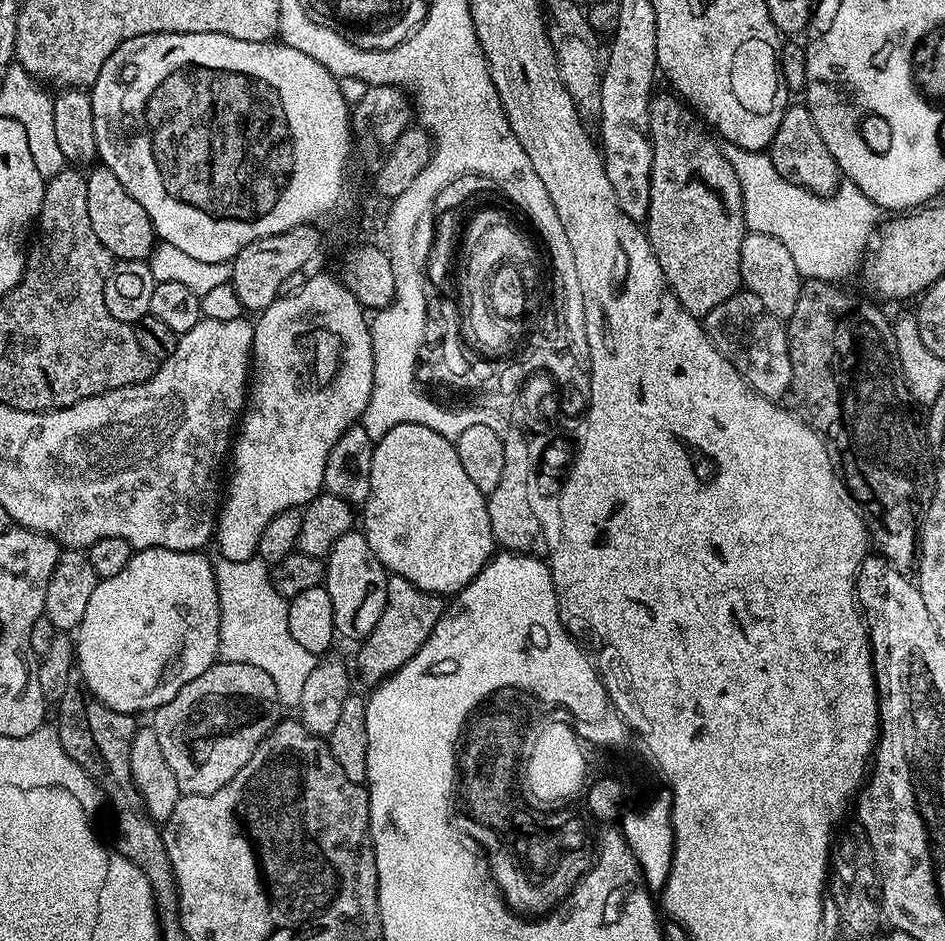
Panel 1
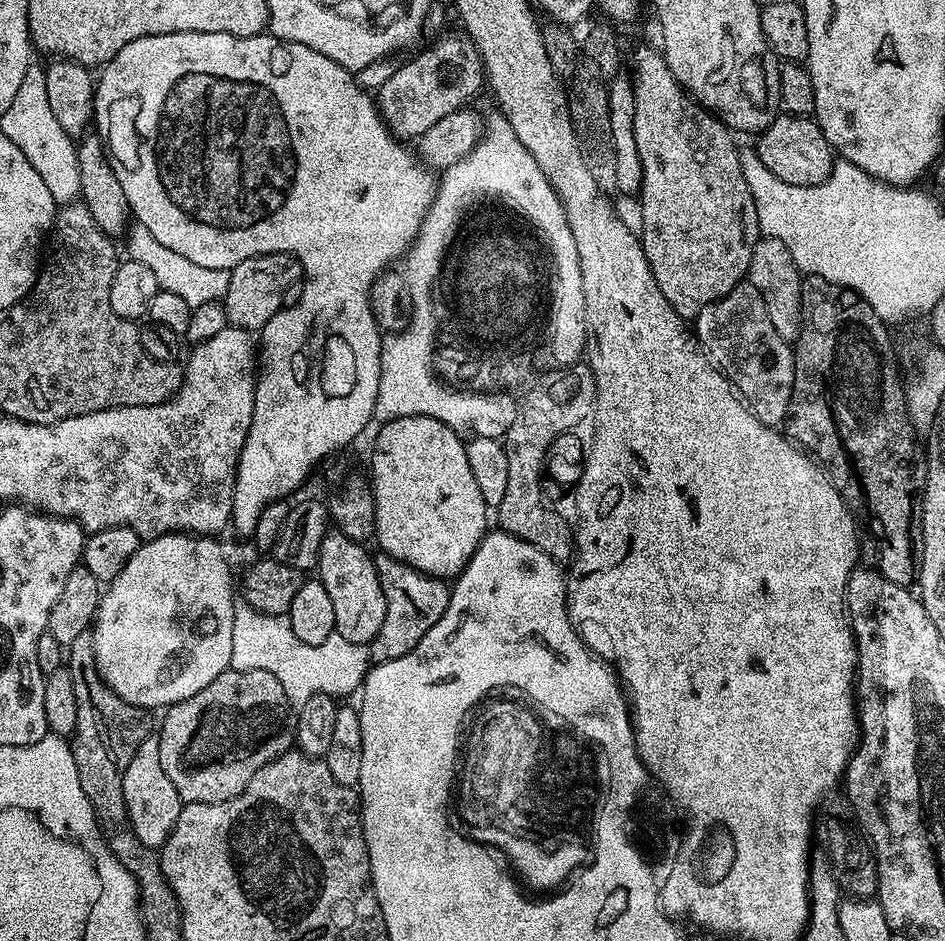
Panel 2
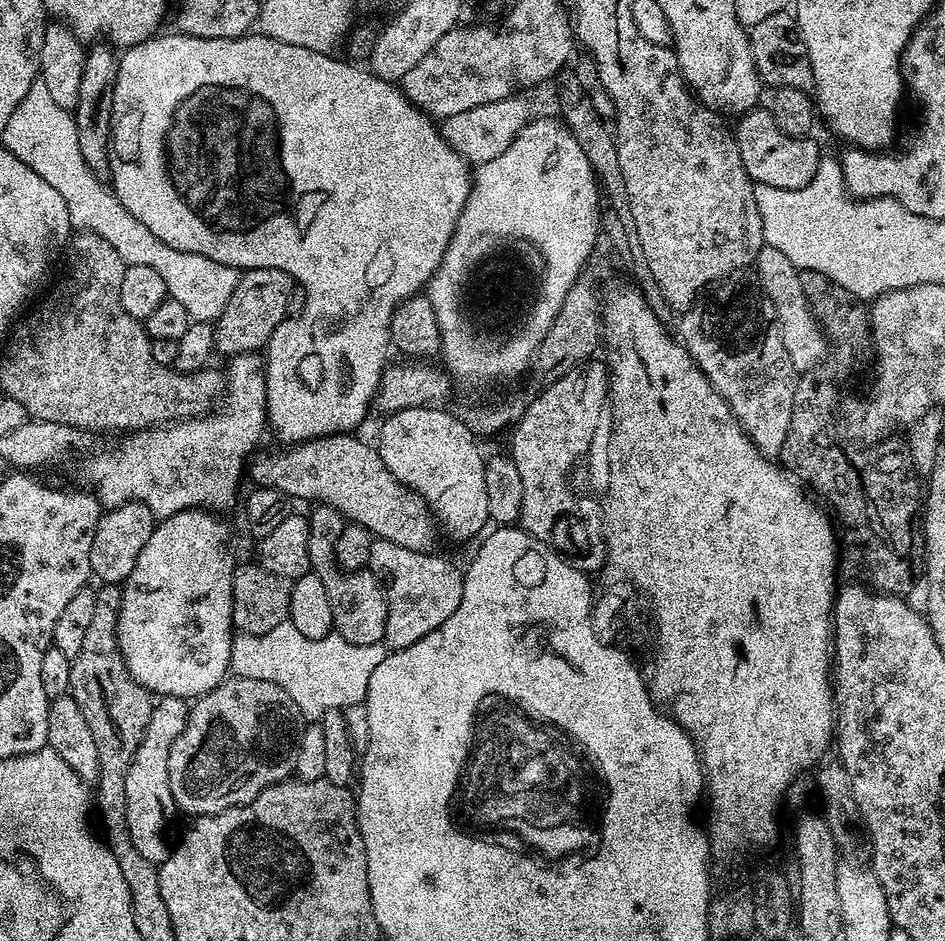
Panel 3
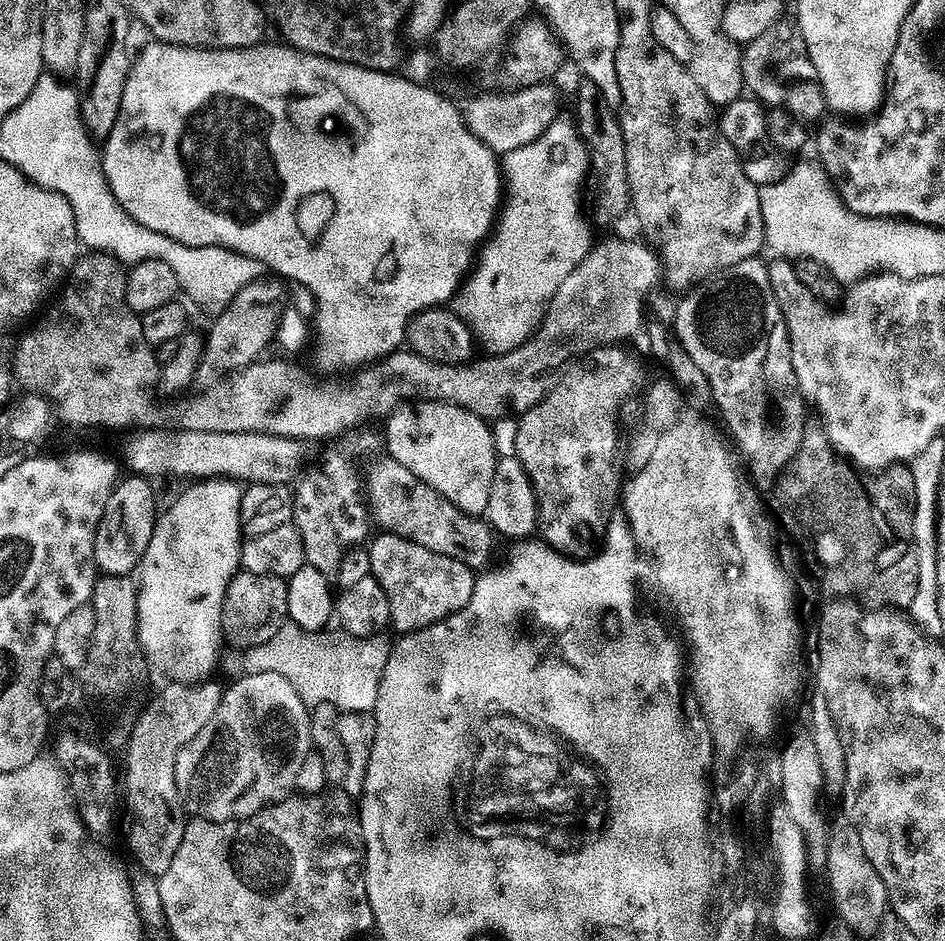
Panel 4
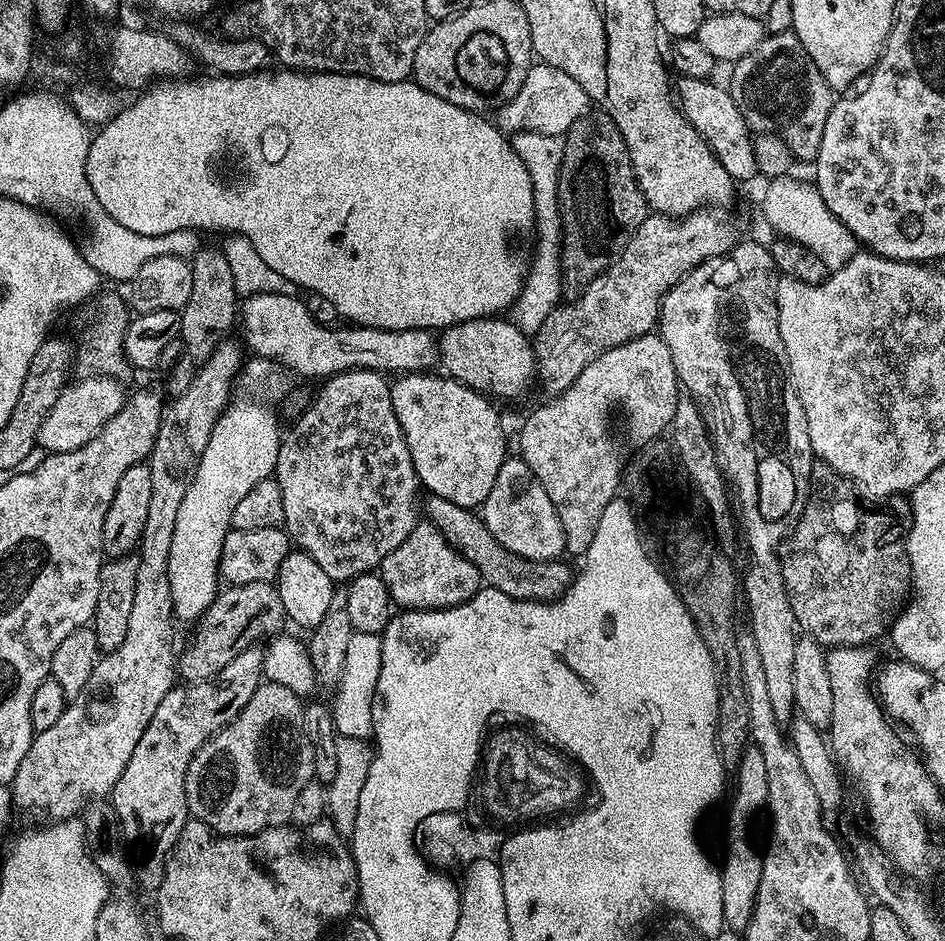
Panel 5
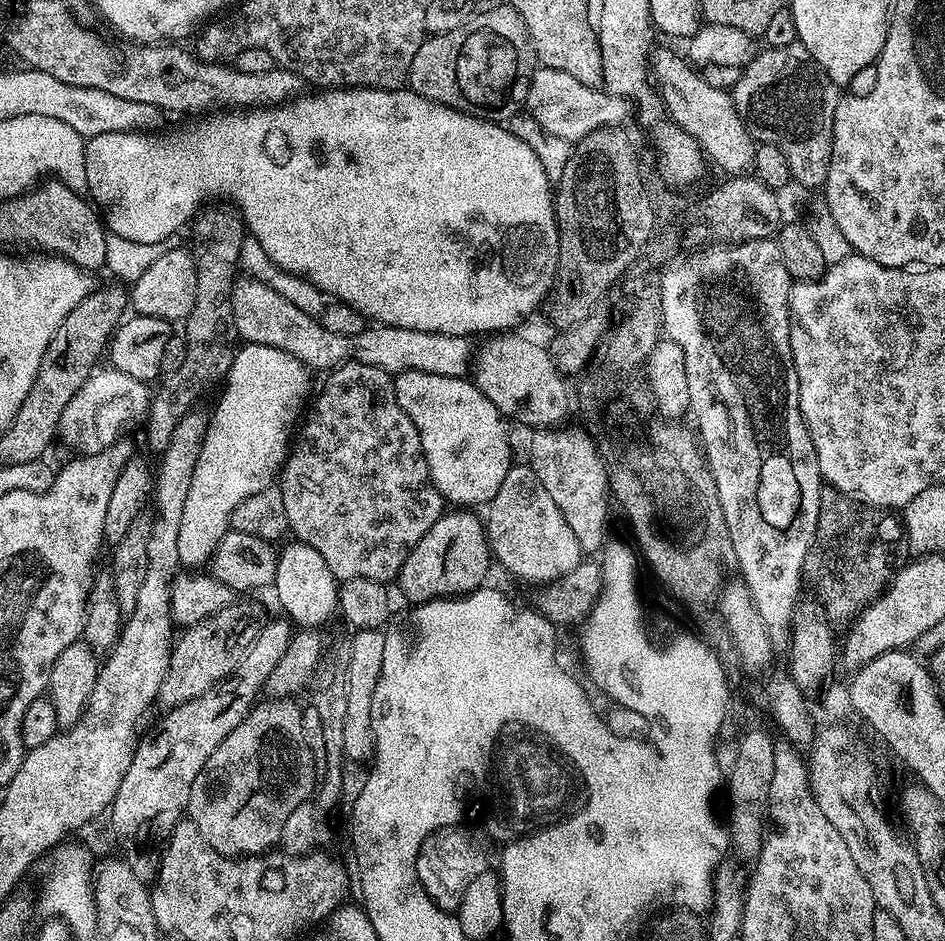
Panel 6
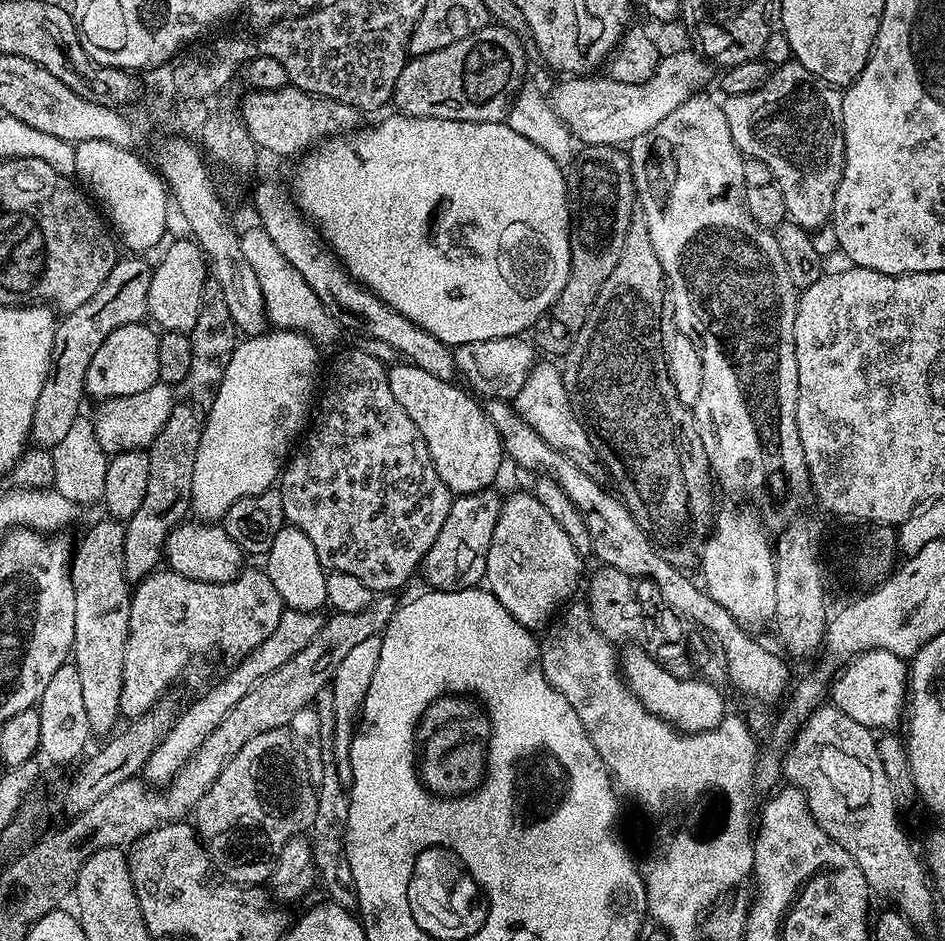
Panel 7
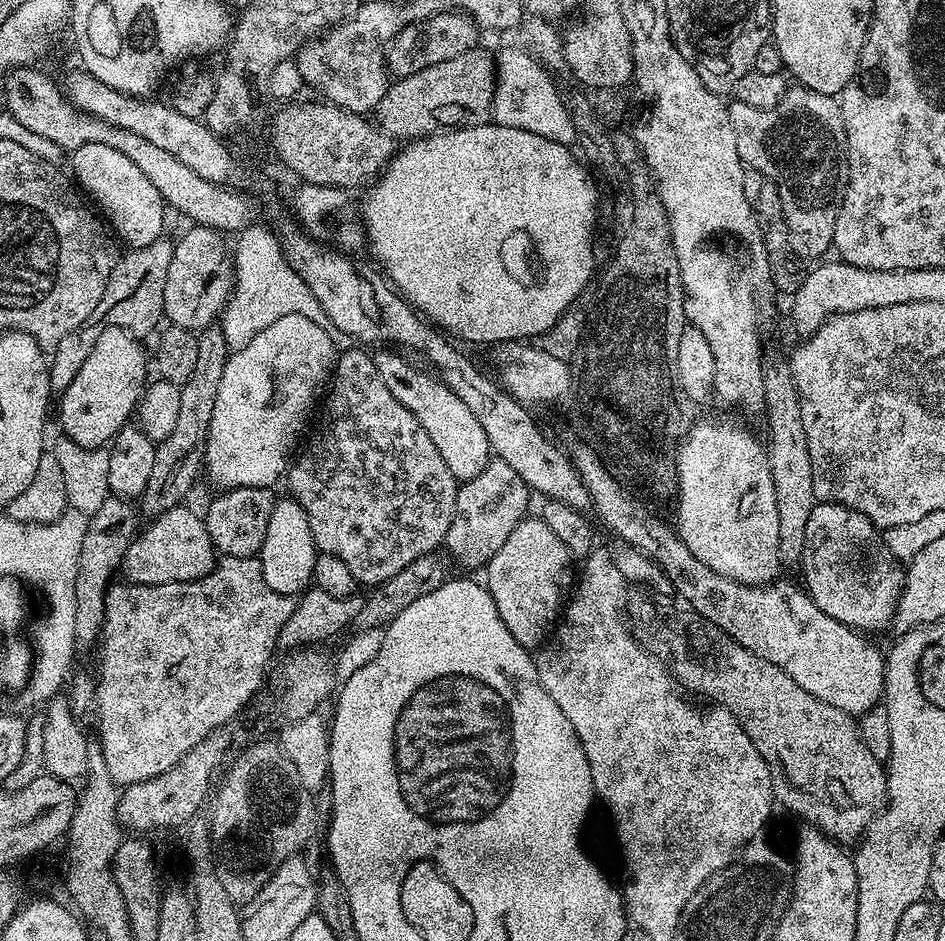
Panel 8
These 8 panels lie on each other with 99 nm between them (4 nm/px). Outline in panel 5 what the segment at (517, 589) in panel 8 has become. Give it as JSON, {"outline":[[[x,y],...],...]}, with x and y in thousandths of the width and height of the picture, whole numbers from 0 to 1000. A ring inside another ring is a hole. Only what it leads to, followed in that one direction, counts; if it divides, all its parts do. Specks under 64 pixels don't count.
{"outline":[[[553,487],[545,488],[534,488],[527,508],[523,508],[523,518],[510,537],[512,557],[535,584],[553,594],[584,596],[596,592],[599,583],[590,542],[586,542],[582,525],[578,525],[559,492]]]}

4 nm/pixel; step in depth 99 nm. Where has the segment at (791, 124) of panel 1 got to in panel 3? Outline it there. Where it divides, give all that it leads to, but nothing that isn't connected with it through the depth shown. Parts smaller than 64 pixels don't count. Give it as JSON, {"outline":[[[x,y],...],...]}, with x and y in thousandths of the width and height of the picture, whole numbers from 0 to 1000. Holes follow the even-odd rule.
{"outline":[[[801,113],[787,120],[777,132],[779,154],[785,164],[785,176],[789,176],[789,185],[795,189],[797,197],[810,196],[823,198],[823,202],[844,202],[853,198],[861,189],[870,169],[870,160],[859,147],[852,145],[837,145],[830,141],[820,129],[816,114]]]}

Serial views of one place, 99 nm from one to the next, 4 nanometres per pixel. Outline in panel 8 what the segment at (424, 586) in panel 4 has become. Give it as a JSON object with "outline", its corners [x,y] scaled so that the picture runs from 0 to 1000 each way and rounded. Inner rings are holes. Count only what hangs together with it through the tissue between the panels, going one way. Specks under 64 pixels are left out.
{"outline":[[[524,487],[517,488],[514,499],[506,508],[490,511],[483,520],[480,550],[476,563],[470,570],[469,581],[474,582],[478,595],[491,604],[511,605],[521,596],[523,589],[531,584],[540,563],[560,547],[559,527],[561,521],[552,508],[535,491]]]}

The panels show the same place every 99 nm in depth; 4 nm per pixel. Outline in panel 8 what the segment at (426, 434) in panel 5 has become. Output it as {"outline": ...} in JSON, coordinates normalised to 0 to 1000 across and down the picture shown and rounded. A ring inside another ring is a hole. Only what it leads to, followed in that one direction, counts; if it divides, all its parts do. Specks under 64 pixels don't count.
{"outline":[[[419,372],[399,373],[402,375],[397,375],[396,382],[400,397],[404,397],[404,406],[408,406],[413,419],[417,419],[417,423],[421,423],[421,427],[425,427],[425,431],[430,431],[430,436],[434,436],[438,444],[442,444],[447,457],[455,461],[455,470],[463,474],[463,482],[468,482],[468,491],[472,491],[481,510],[490,512],[506,508],[506,504],[514,499],[519,488],[514,457],[510,457],[506,444],[502,444],[493,427],[489,427],[489,423],[485,423],[480,414],[473,412],[469,404],[460,399],[452,400],[447,392],[439,391],[432,383],[426,383],[422,373],[411,373]]]}

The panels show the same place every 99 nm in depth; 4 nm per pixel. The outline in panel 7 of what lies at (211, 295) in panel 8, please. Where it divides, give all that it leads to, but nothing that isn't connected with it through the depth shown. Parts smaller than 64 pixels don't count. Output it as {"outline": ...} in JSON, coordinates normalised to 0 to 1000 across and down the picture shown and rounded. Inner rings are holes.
{"outline":[[[183,254],[180,266],[161,286],[157,312],[157,336],[166,350],[175,353],[202,354],[205,342],[210,342],[210,329],[214,325],[216,303],[222,298],[222,284],[216,267],[206,254]]]}

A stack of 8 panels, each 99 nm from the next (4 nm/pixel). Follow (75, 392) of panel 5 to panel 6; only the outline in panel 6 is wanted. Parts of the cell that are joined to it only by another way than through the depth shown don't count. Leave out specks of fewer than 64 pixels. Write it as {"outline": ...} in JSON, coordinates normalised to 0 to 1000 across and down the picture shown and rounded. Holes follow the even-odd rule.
{"outline":[[[117,389],[103,390],[66,438],[62,467],[81,476],[81,481],[104,482],[132,467],[137,462],[134,459],[156,443],[161,418],[162,413],[153,405],[138,402],[138,397],[129,397],[129,393]]]}

